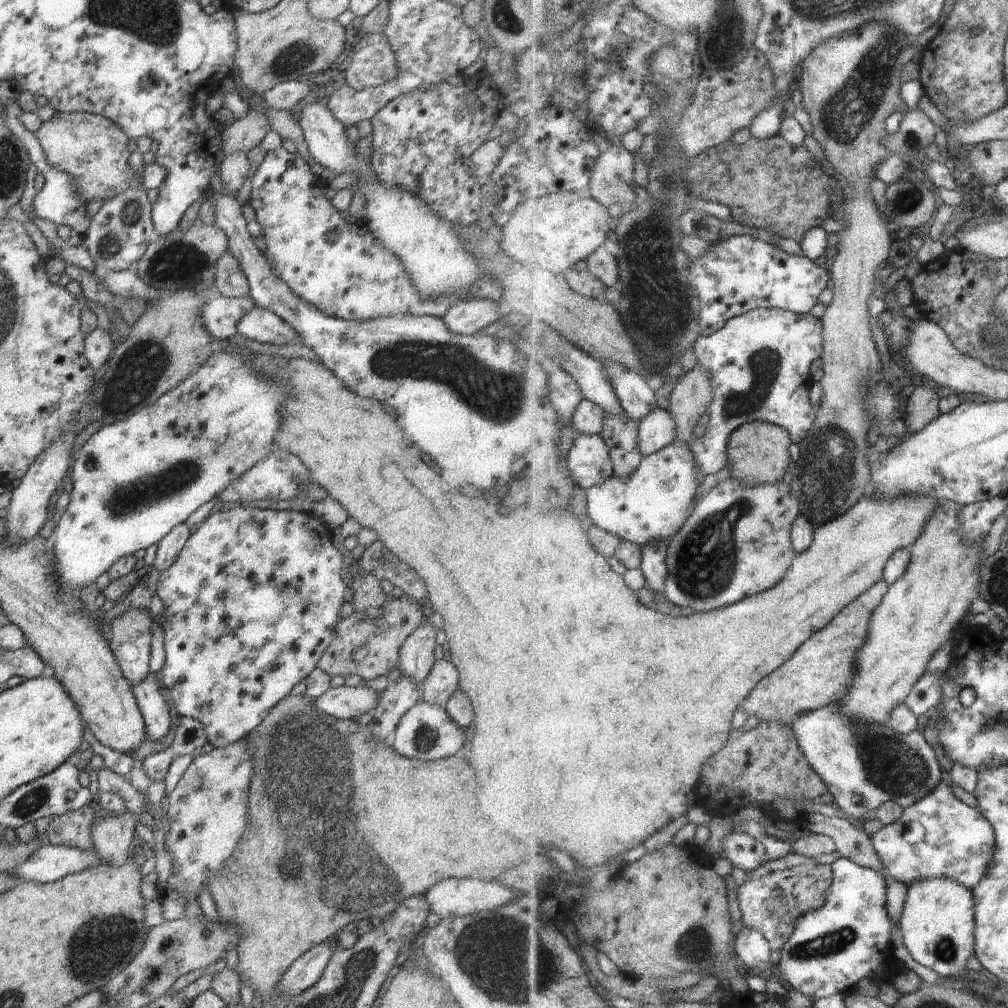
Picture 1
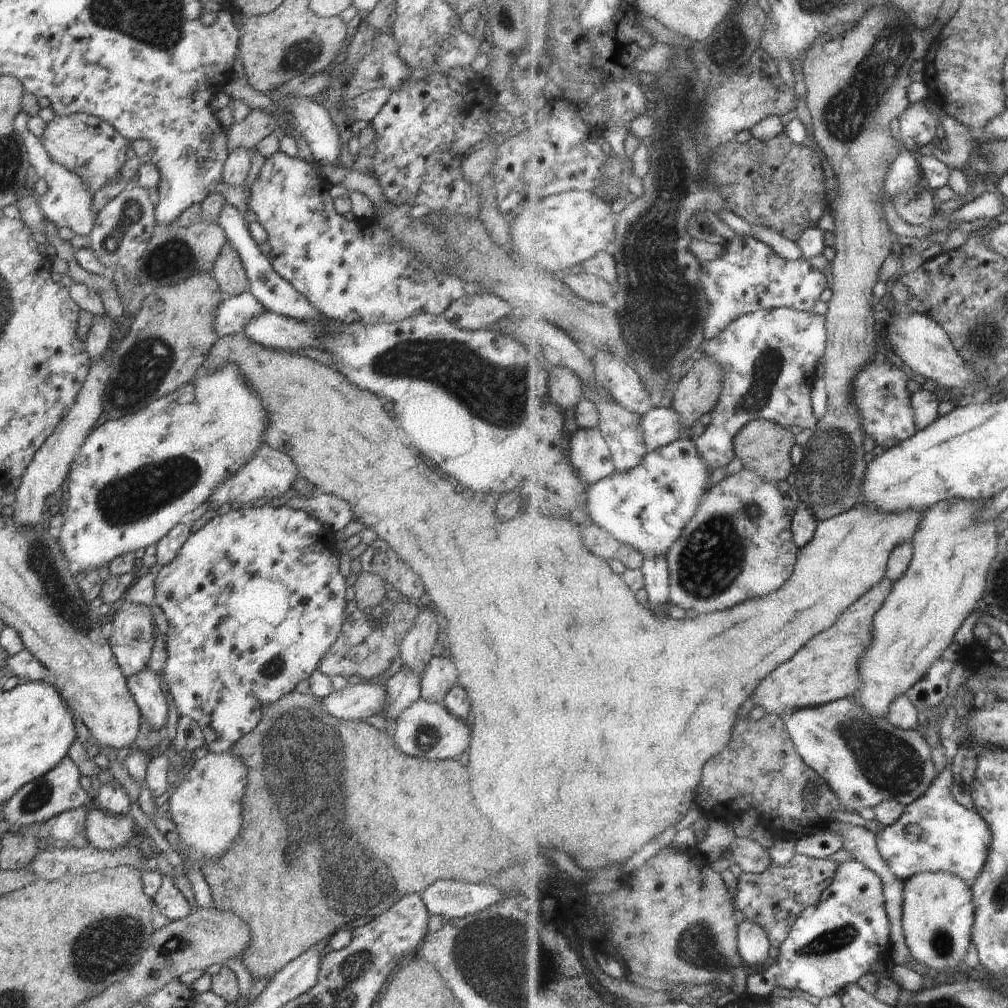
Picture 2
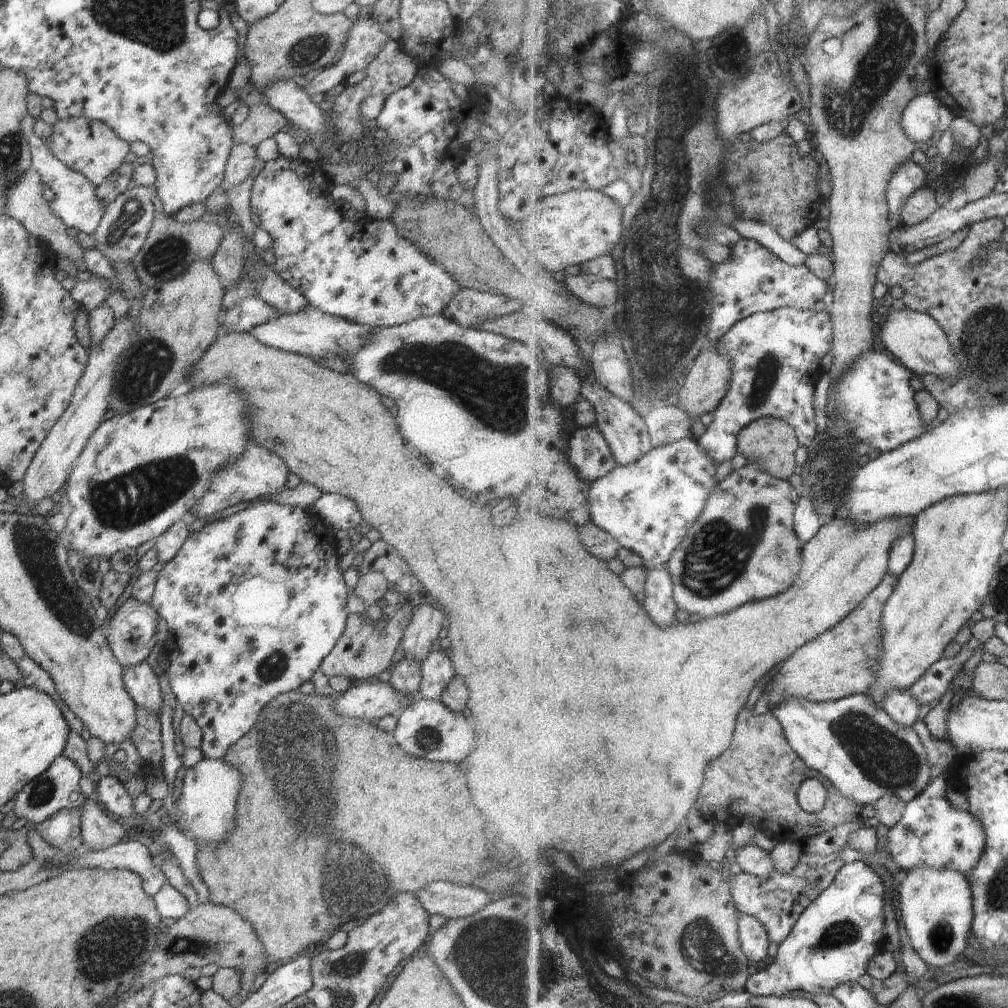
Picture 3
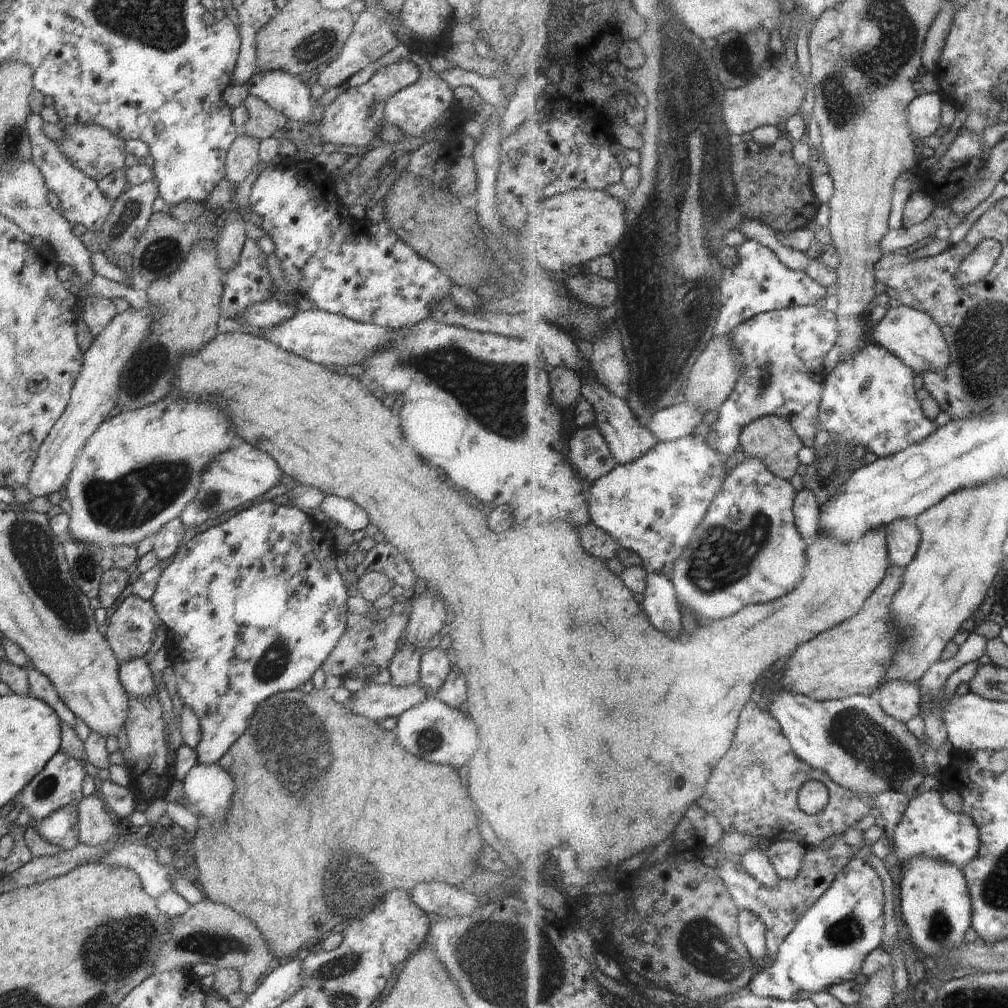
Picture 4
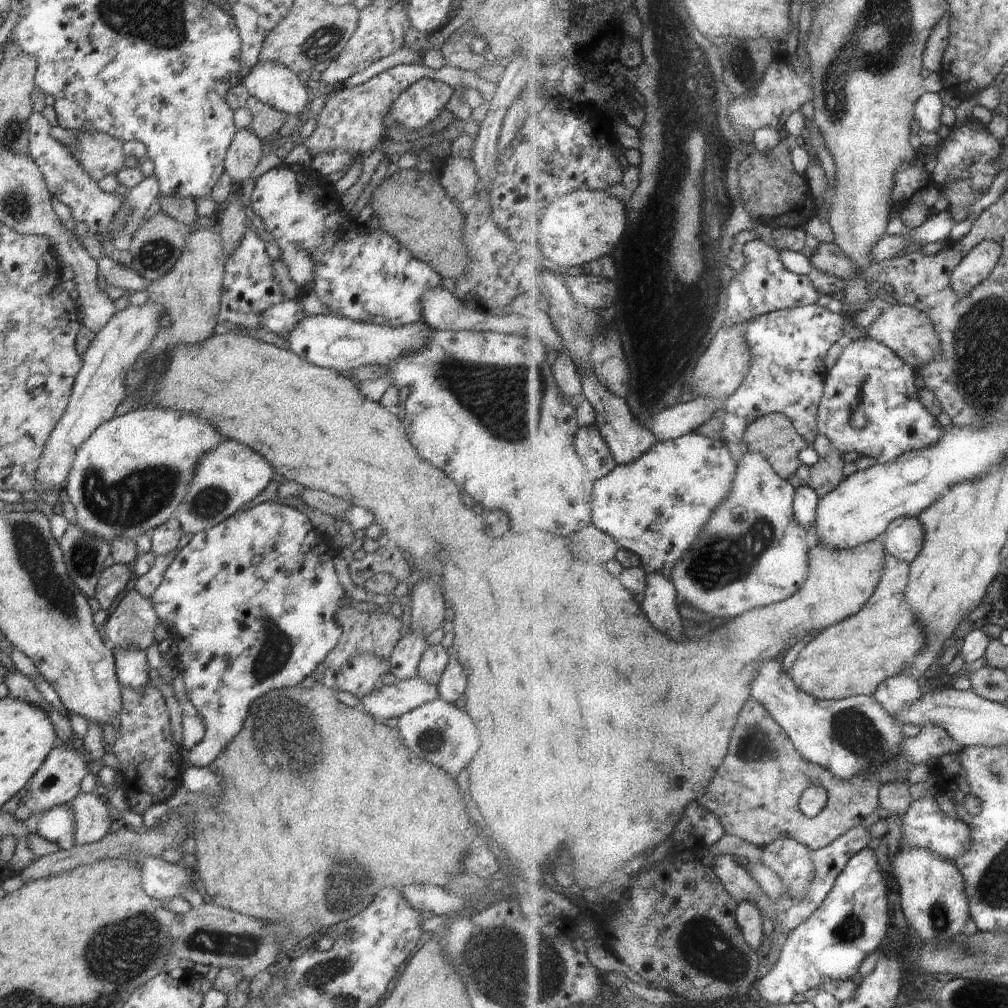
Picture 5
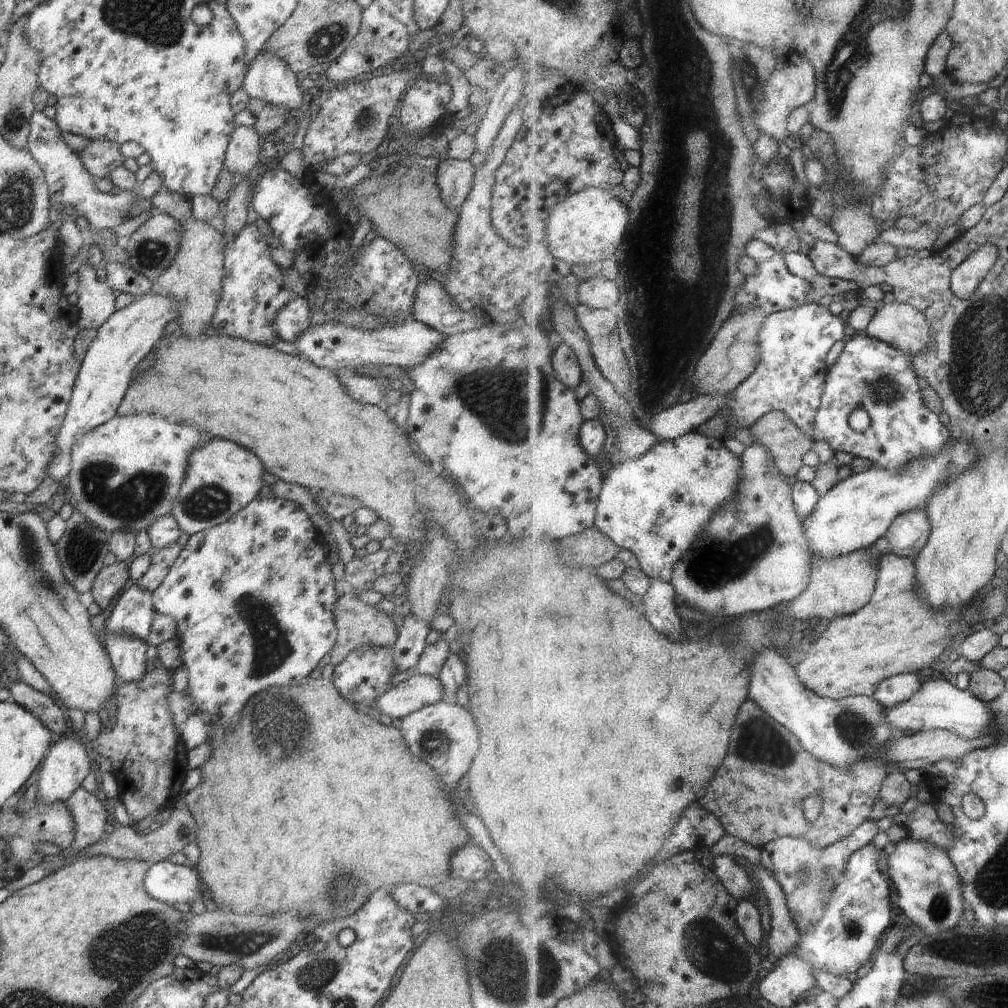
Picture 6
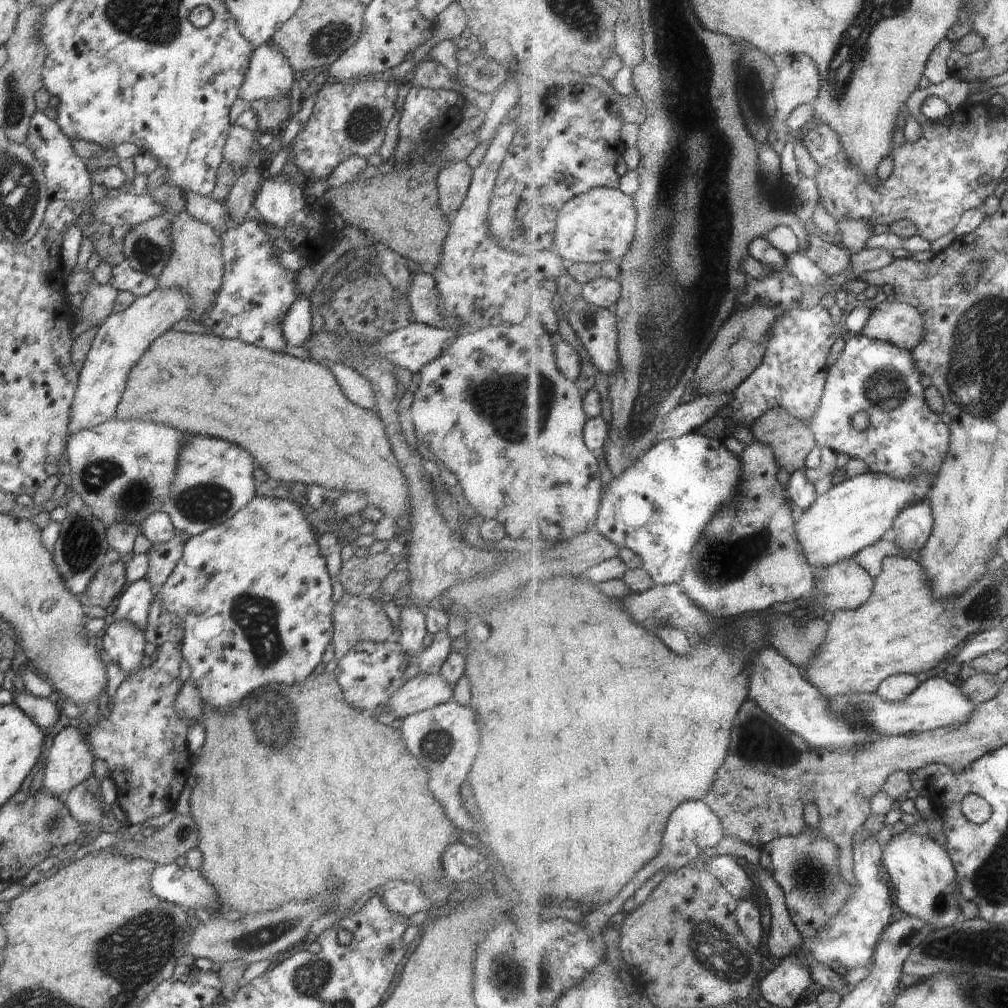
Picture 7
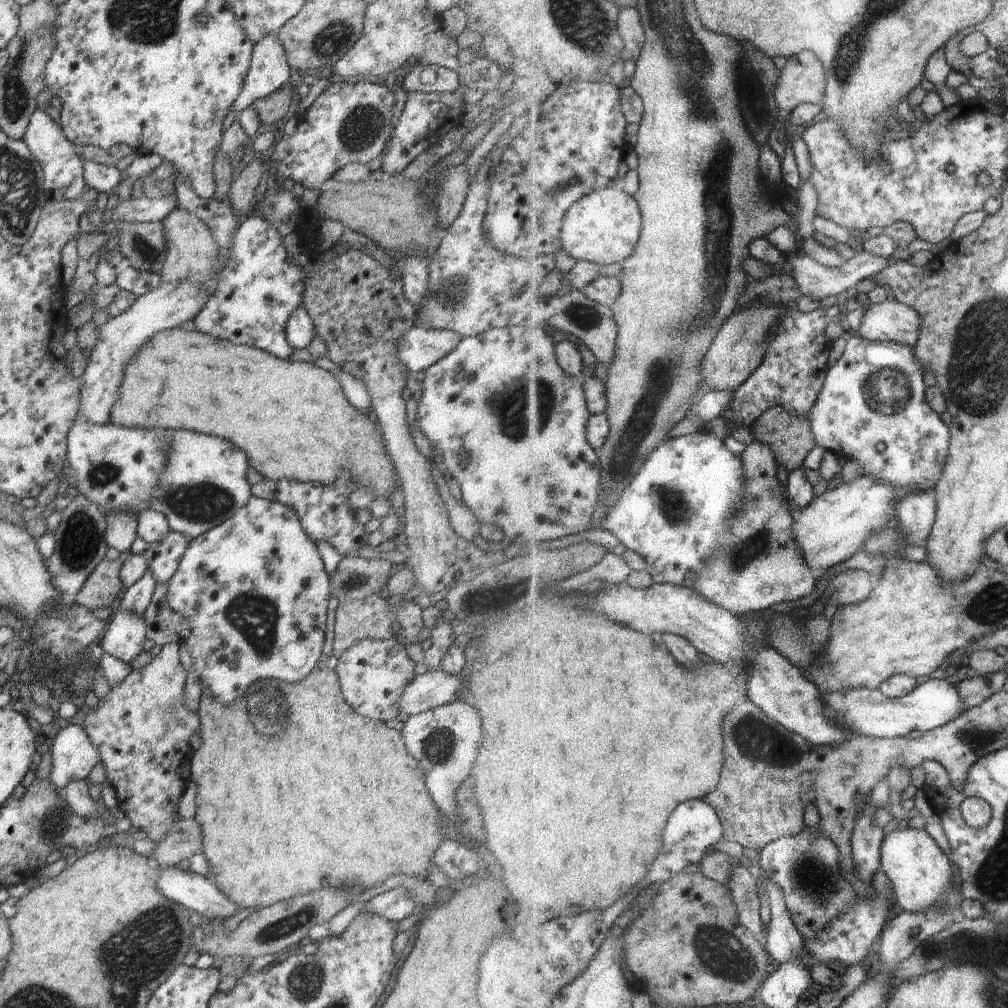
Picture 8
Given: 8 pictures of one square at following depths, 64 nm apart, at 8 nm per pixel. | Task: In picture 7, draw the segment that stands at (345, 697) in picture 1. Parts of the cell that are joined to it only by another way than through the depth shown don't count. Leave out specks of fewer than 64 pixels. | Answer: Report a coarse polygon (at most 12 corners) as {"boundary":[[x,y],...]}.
{"boundary":[[420,672],[386,700],[398,719],[450,700],[440,674]]}

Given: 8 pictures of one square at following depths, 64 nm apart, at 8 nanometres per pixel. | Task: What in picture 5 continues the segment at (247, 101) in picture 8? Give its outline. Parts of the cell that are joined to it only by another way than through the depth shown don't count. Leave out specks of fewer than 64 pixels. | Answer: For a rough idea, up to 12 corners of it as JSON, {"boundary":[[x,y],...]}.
{"boundary":[[258,62],[243,78],[251,97],[292,116],[313,97],[304,77]]}

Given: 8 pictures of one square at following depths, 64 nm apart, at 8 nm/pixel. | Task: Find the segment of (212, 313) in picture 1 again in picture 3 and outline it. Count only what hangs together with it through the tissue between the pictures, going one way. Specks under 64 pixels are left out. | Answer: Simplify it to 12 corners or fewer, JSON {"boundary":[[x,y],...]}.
{"boundary":[[258,297],[223,310],[221,331],[249,333],[282,315]]}

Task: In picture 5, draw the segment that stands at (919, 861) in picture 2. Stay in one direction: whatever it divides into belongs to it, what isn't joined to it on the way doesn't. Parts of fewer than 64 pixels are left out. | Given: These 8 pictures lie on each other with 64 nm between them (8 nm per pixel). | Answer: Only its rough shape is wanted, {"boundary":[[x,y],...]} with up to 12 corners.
{"boundary":[[930,795],[899,824],[903,846],[956,861],[972,848],[972,828]]}

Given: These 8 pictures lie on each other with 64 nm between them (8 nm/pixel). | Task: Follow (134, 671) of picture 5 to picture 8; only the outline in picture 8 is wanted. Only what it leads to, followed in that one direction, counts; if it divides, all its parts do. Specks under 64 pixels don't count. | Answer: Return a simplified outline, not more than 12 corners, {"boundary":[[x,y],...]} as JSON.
{"boundary":[[119,610],[102,636],[106,654],[131,664],[147,640],[145,616]]}

